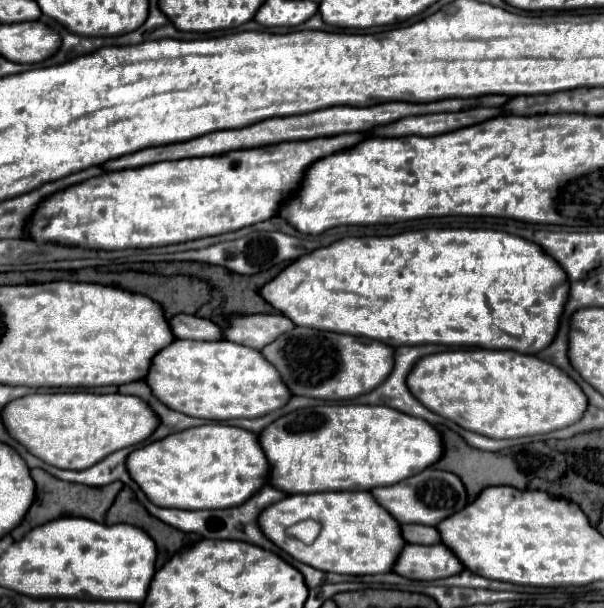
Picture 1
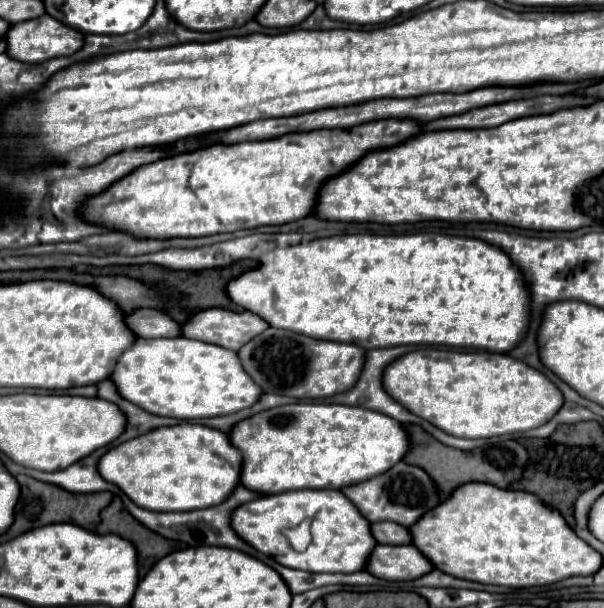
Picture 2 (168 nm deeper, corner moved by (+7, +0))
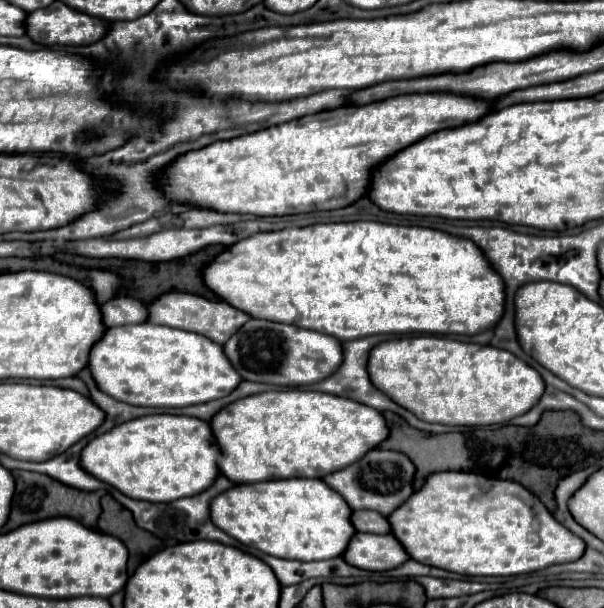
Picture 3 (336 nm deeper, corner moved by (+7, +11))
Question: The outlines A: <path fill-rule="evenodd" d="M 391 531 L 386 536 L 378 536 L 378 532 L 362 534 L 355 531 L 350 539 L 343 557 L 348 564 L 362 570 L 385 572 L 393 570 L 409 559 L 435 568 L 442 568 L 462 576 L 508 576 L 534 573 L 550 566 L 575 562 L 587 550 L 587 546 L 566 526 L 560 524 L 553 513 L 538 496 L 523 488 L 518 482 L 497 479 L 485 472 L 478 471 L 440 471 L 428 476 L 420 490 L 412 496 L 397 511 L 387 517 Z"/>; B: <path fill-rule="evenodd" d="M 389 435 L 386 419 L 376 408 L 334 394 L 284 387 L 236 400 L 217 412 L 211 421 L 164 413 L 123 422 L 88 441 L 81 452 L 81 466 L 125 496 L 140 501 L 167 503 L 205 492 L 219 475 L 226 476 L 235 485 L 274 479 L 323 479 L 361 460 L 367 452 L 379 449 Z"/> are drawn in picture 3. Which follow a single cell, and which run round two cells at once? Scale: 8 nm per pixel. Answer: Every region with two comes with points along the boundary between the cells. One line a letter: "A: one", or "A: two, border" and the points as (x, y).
A: two, border (389, 532), (403, 546), (410, 558)
B: two, border (209, 421), (213, 436), (220, 448), (218, 469), (221, 474)

